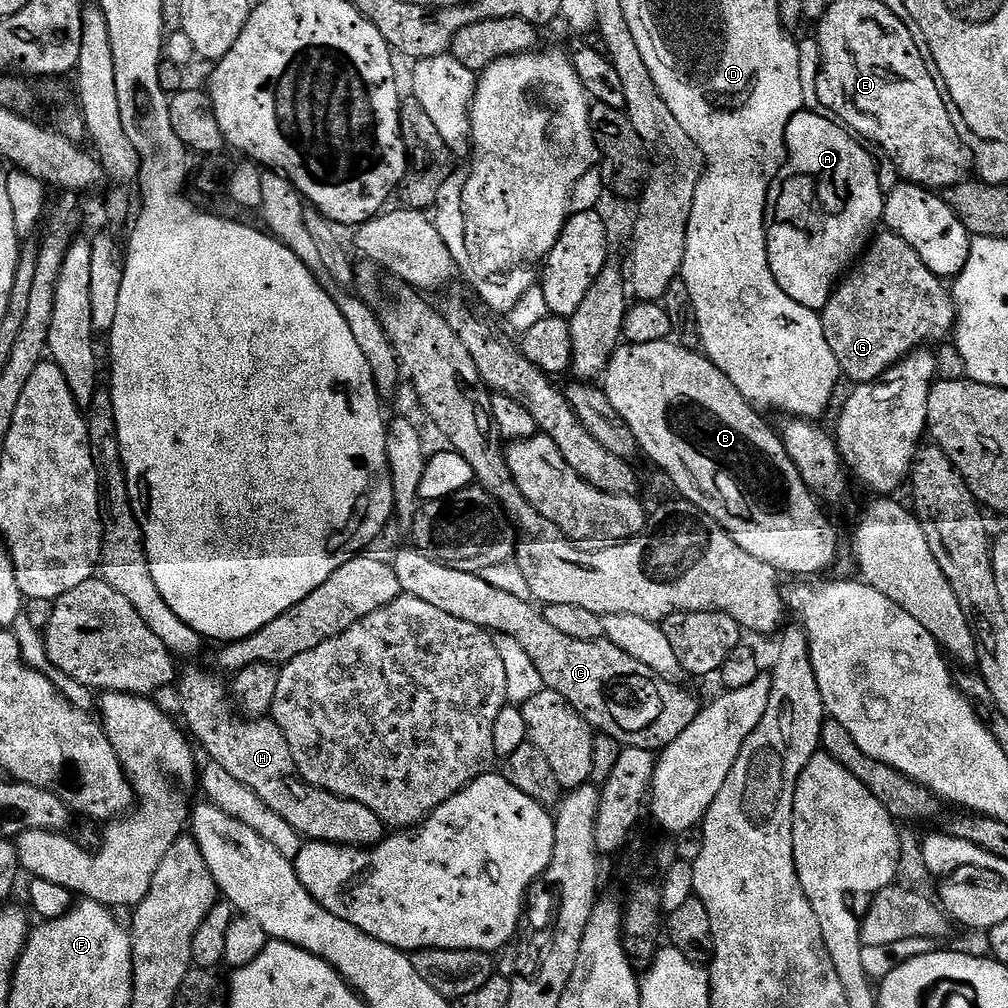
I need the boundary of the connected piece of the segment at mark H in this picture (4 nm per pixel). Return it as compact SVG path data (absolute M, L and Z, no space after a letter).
M192 672L183 676L179 677L178 689L184 700L182 720L186 728L188 723L191 739L208 751L207 759L211 763L222 766L222 770L238 778L242 786L258 794L258 798L262 798L262 802L266 802L266 806L292 829L309 841L326 841L348 847L372 847L384 839L386 825L368 806L303 783L294 766L289 743L275 720L241 718L233 705L227 704L230 692L226 684L208 672Z

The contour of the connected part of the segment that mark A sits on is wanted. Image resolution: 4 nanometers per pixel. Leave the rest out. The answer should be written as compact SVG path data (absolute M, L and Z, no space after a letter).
M801 110L797 116L790 118L790 122L786 126L786 138L784 139L786 163L781 167L780 173L776 176L775 180L772 181L772 189L768 192L768 205L764 215L764 228L768 232L768 271L774 274L777 288L781 288L791 300L798 302L798 306L806 306L815 312L820 312L828 305L828 300L833 292L835 292L836 285L840 283L845 273L859 261L862 253L867 249L870 241L873 239L874 233L881 227L884 219L886 188L876 184L879 182L880 176L872 169L871 158L863 156L859 152L859 143L861 144L861 141L854 138L853 133L837 123L835 119L829 118L820 112Z

